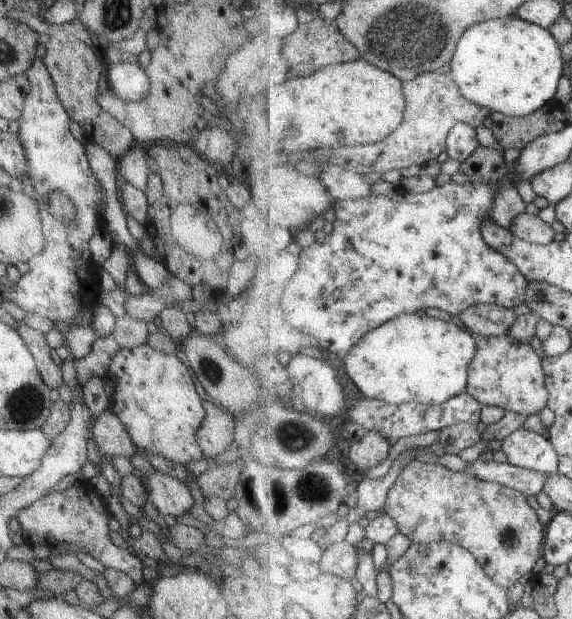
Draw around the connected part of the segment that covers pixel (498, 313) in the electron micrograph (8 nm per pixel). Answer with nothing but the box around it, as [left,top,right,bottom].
[459,303,518,337]

